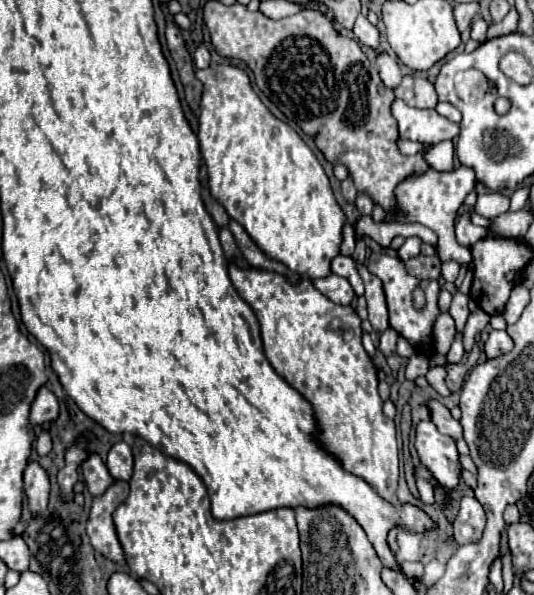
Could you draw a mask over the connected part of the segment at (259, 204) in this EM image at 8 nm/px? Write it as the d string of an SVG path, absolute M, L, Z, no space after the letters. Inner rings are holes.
M220 64L214 76L206 76L208 70L198 70L196 78L206 82L200 102L200 152L208 166L208 182L212 196L226 208L230 218L240 222L256 246L272 260L282 262L288 270L298 272L310 280L326 278L332 274L330 262L338 256L342 244L342 228L346 216L338 206L328 176L320 166L314 152L306 142L284 122L280 122L254 94L250 78L236 66Z

